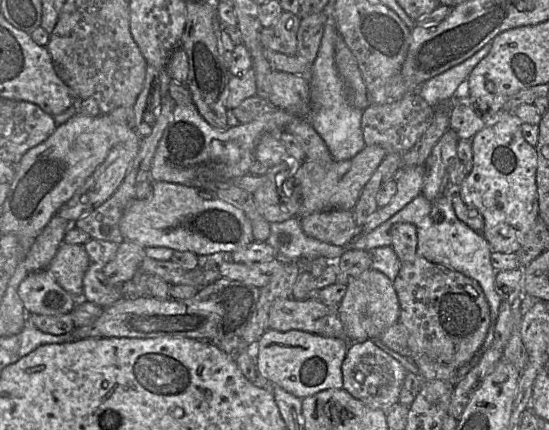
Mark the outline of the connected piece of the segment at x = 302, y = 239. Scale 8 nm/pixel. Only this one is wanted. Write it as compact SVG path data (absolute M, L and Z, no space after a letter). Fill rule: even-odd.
M292 217L283 222L270 223L270 236L266 240L277 252L277 256L285 261L306 258L308 262L319 257L325 257L331 262L336 262L346 247L333 245L307 236L300 224L299 217ZM282 233L289 233L291 242L283 244L279 238Z

